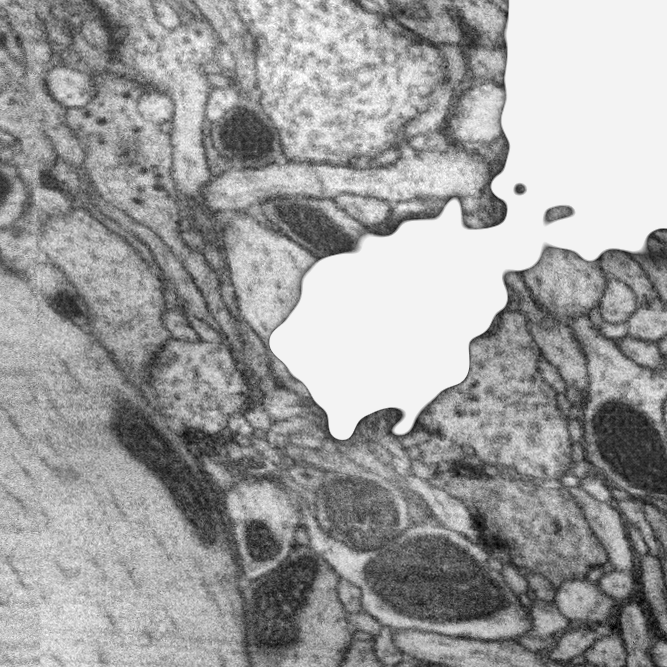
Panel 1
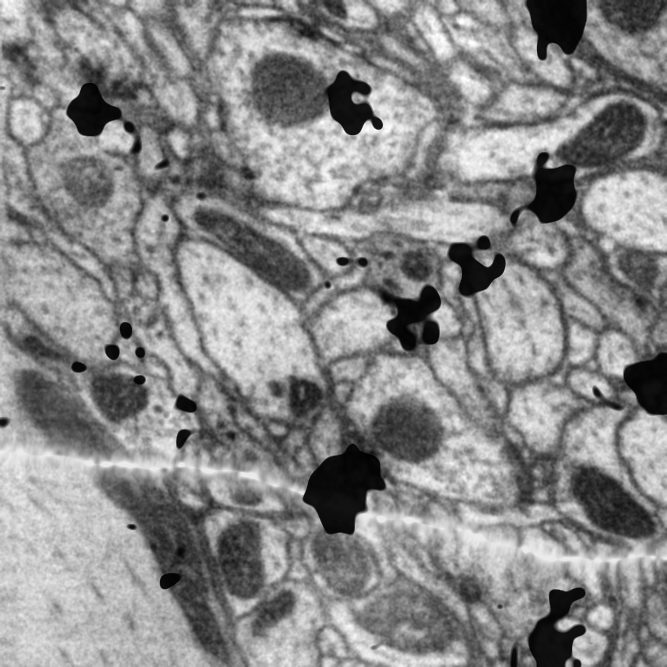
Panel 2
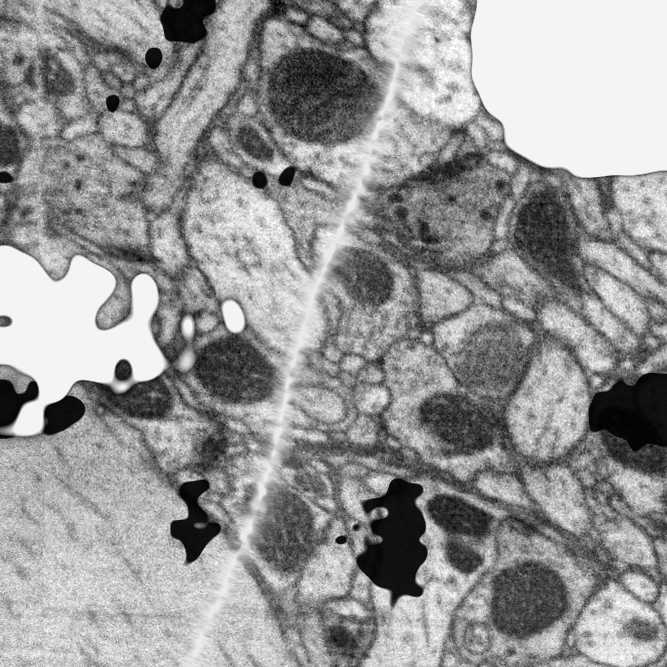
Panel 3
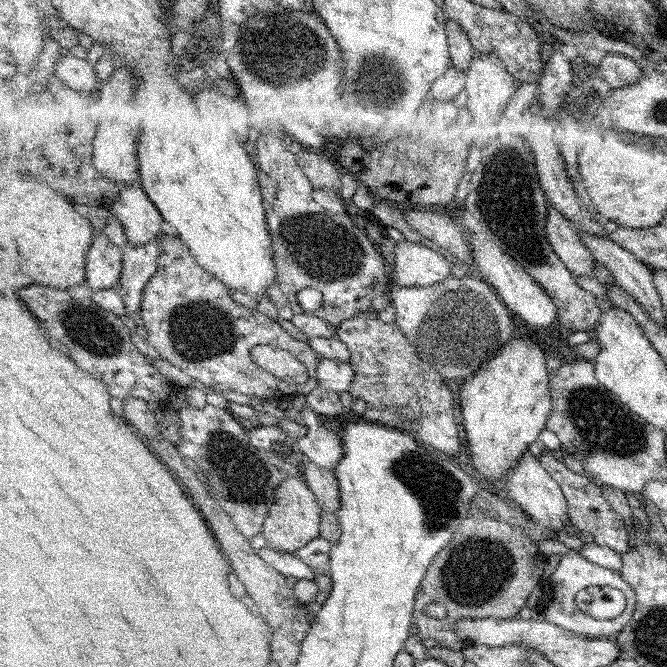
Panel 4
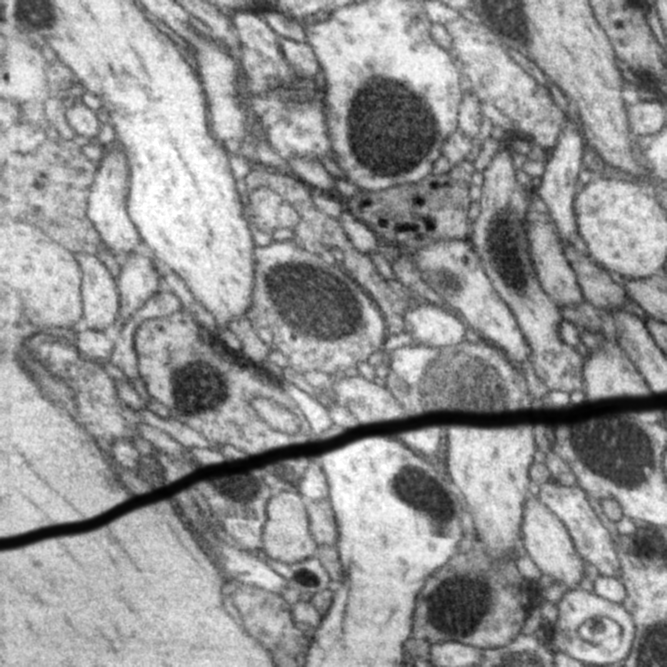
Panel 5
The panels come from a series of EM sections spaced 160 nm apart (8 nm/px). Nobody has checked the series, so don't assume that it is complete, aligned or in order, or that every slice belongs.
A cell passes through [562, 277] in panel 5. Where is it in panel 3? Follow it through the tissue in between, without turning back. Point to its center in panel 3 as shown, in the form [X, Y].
[623, 301]

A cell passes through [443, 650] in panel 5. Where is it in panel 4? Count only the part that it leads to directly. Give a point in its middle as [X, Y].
[576, 654]

